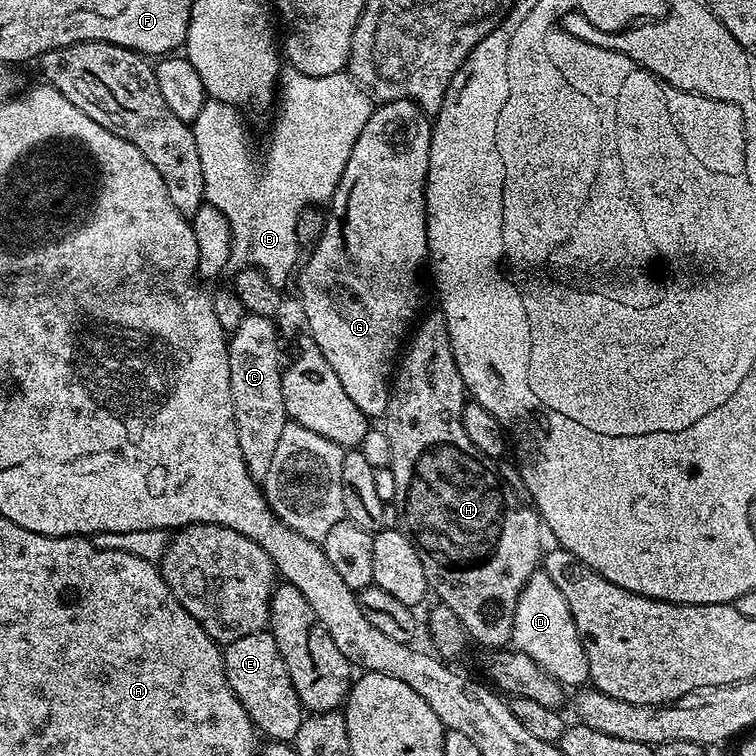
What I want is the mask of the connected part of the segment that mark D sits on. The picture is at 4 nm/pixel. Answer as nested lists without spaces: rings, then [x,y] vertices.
[[[543,570],[533,572],[520,592],[514,610],[511,643],[515,651],[532,658],[559,684],[584,686],[589,683],[586,654],[578,630],[574,626],[570,606],[566,606],[566,598],[562,598],[562,590],[554,586],[550,574],[546,574]]]

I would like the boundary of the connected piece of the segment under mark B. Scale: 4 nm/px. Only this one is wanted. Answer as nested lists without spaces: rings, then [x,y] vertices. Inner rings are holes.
[[[290,66],[283,69],[278,96],[279,104],[281,98],[284,101],[261,168],[252,157],[252,144],[239,107],[209,98],[190,127],[198,146],[198,158],[202,158],[204,199],[222,210],[226,222],[230,222],[231,263],[257,268],[272,284],[284,286],[292,267],[293,272],[297,267],[298,214],[317,202],[331,201],[342,170],[350,162],[350,150],[354,150],[362,126],[370,122],[374,100],[347,71],[311,76]]]

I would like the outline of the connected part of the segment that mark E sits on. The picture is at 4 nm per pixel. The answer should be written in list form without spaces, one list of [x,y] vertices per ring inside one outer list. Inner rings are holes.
[[[265,630],[254,634],[246,634],[246,638],[238,638],[234,642],[227,644],[223,649],[223,653],[224,669],[226,670],[226,678],[228,679],[230,690],[234,690],[238,702],[242,702],[246,714],[250,714],[250,718],[256,723],[257,729],[263,735],[265,732],[268,735],[267,739],[272,742],[295,741],[298,734],[298,726],[302,726],[306,709],[300,705],[300,699],[290,682],[290,674],[282,662],[282,654],[274,642],[271,631]]]

